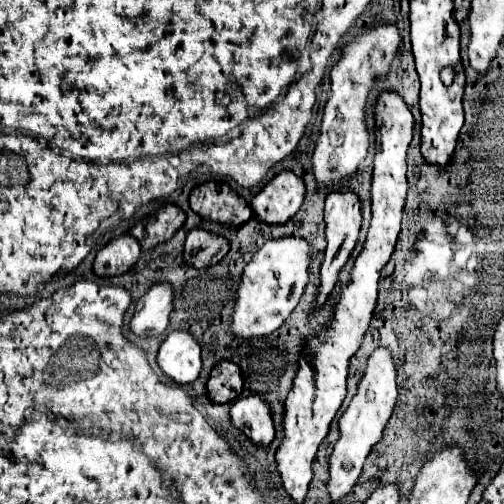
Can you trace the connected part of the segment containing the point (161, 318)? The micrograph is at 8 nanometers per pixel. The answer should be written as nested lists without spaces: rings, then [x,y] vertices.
[[[154,283],[136,303],[130,333],[142,337],[162,335],[168,327],[172,311],[172,287],[166,283]]]

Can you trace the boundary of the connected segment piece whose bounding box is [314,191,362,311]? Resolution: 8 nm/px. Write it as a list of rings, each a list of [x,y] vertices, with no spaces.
[[[332,191],[328,197],[326,197],[326,209],[324,209],[324,225],[326,225],[326,251],[324,251],[324,259],[322,259],[322,265],[320,265],[320,285],[318,285],[318,291],[316,291],[316,299],[314,299],[314,311],[320,311],[336,283],[338,283],[338,275],[340,271],[344,269],[354,245],[356,245],[356,239],[358,239],[358,231],[360,231],[360,199],[352,193],[352,191]]]

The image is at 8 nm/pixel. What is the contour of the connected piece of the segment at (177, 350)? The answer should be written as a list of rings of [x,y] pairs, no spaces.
[[[182,331],[170,333],[156,355],[156,363],[166,377],[178,385],[192,383],[202,369],[198,341]]]

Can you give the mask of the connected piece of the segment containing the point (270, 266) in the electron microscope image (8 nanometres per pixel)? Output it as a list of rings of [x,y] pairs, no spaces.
[[[284,237],[266,241],[242,273],[232,307],[230,333],[240,339],[256,339],[274,333],[300,301],[300,295],[308,281],[310,257],[312,247],[304,239]]]

